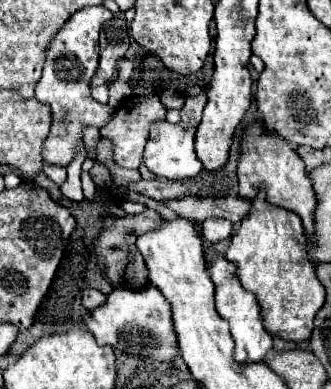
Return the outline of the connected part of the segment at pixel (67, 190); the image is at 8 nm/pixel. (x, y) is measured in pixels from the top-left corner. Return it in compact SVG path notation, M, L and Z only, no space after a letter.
M80 143L76 157L74 157L72 163L66 167L66 169L68 169L68 179L64 181L64 185L60 187L60 191L64 193L64 197L68 197L68 199L72 199L72 201L82 201L82 199L84 199L82 187L80 187L80 171L82 171L82 163L84 163L86 157L88 157L86 147L84 147L84 143Z

